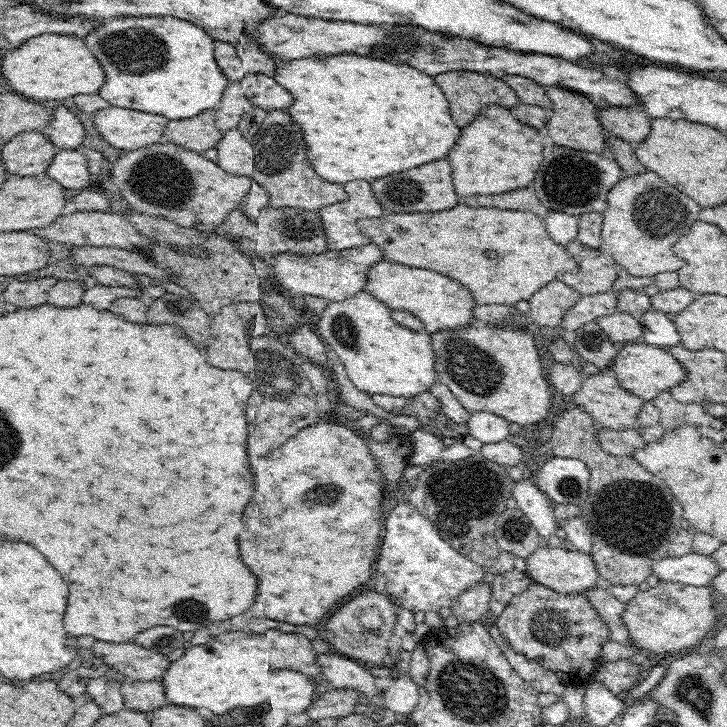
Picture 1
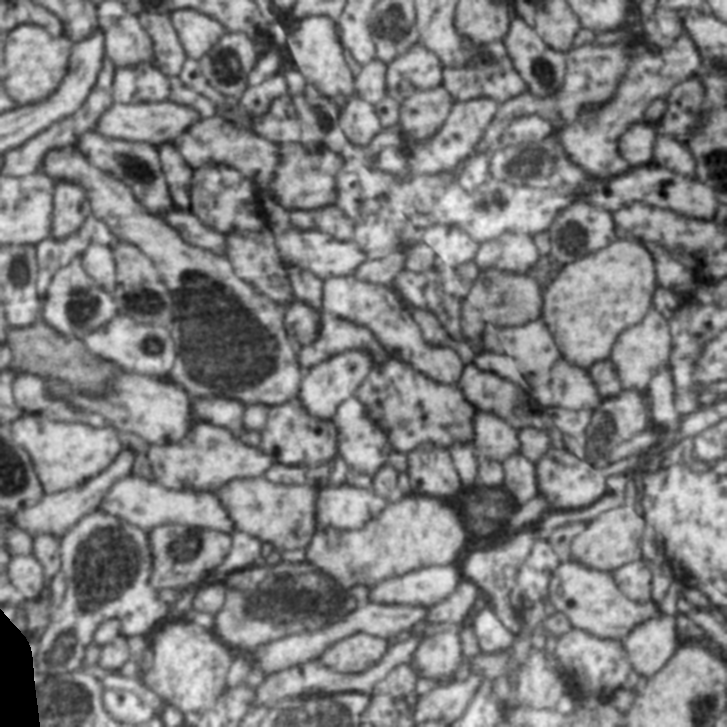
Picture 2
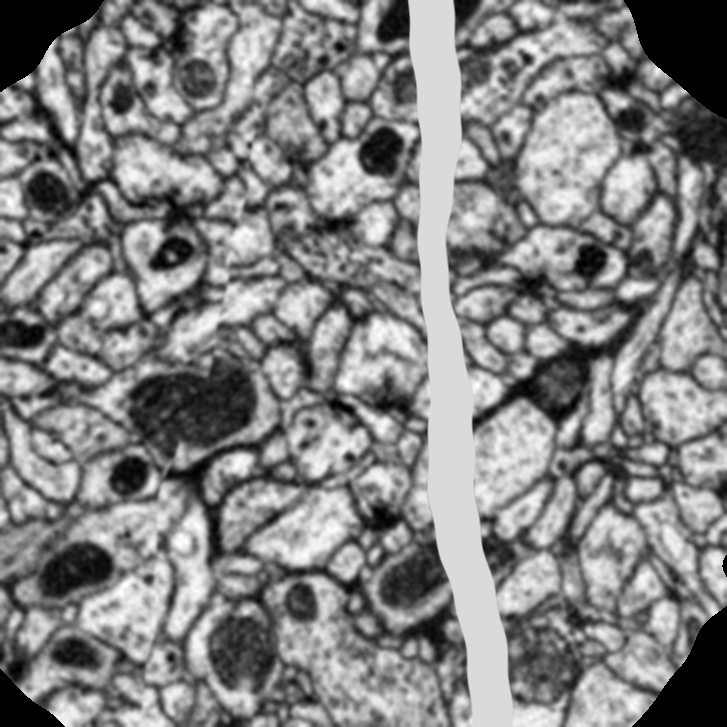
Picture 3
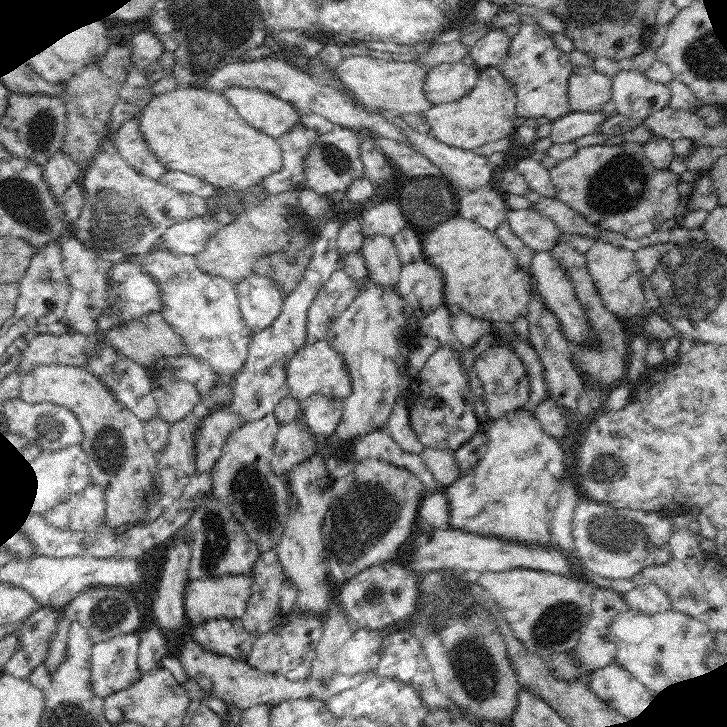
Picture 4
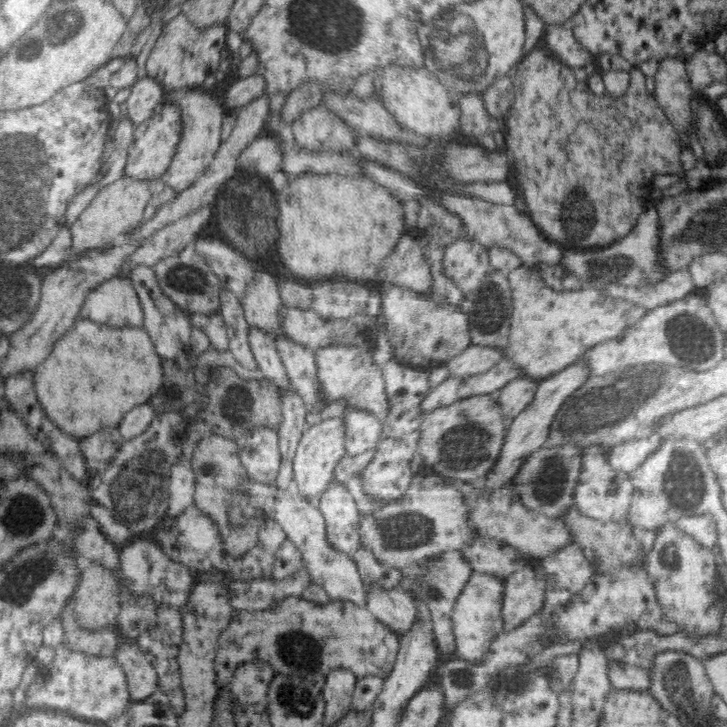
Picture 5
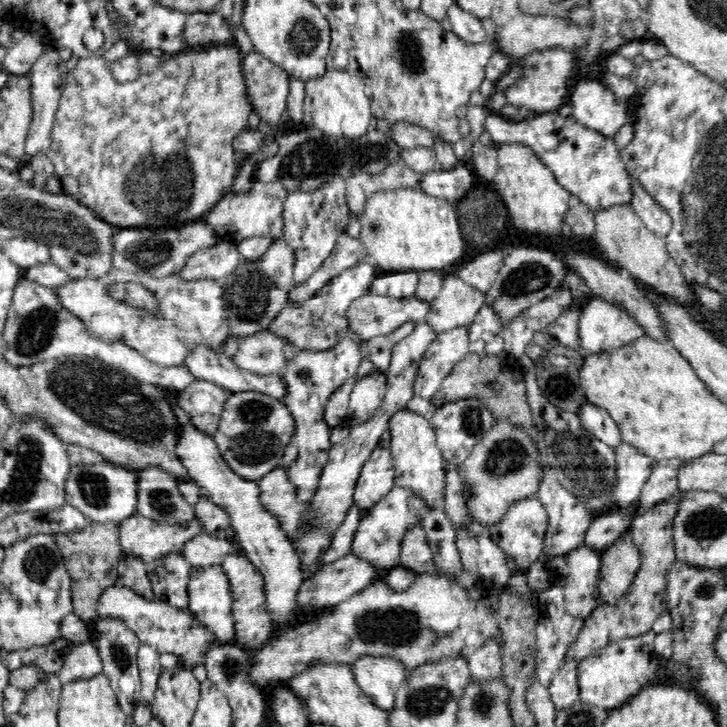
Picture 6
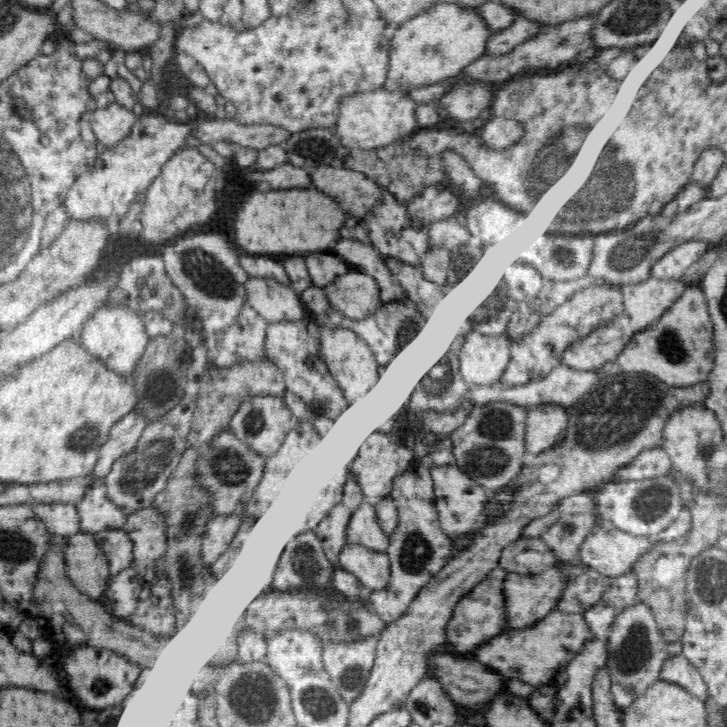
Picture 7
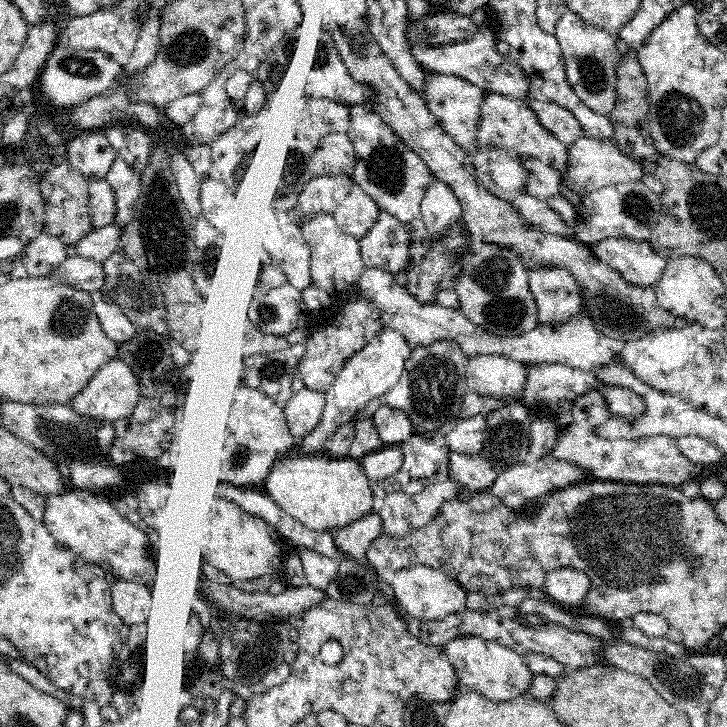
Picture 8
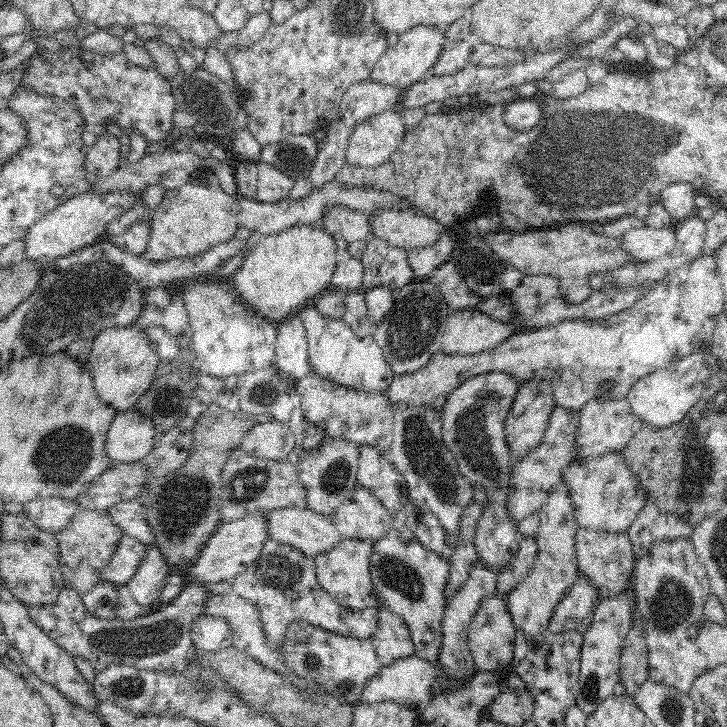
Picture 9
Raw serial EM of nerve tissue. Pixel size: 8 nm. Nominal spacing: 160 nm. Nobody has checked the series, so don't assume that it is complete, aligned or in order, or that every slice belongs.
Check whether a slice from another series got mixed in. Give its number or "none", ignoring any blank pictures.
1

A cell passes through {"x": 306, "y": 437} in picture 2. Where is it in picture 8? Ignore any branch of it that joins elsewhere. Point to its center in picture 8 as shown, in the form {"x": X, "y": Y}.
{"x": 379, "y": 465}

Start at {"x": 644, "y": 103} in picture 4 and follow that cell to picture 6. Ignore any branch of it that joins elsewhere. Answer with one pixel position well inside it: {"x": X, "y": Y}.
{"x": 477, "y": 0}

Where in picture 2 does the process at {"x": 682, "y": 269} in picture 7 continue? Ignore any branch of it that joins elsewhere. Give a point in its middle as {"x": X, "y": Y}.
{"x": 26, "y": 574}

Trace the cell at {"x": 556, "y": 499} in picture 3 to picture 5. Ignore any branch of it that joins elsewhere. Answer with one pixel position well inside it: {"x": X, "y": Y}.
{"x": 326, "y": 129}

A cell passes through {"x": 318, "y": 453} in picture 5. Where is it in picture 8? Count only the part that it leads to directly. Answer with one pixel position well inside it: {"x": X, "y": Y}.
{"x": 285, "y": 240}

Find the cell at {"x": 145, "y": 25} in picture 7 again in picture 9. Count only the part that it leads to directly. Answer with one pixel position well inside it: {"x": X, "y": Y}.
{"x": 48, "y": 10}

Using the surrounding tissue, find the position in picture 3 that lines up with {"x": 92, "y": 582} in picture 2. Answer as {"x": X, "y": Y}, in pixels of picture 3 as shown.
{"x": 235, "y": 682}

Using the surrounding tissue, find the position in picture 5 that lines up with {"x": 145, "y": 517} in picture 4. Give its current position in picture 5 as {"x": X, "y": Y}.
{"x": 369, "y": 642}

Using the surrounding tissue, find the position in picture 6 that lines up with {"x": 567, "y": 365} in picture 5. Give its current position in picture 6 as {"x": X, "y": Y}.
{"x": 154, "y": 361}

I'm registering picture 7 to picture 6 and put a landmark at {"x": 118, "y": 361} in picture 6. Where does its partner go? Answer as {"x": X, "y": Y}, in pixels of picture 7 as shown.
{"x": 607, "y": 373}

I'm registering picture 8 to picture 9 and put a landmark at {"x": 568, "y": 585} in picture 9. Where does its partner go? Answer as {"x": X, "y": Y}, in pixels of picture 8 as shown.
{"x": 567, "y": 141}

